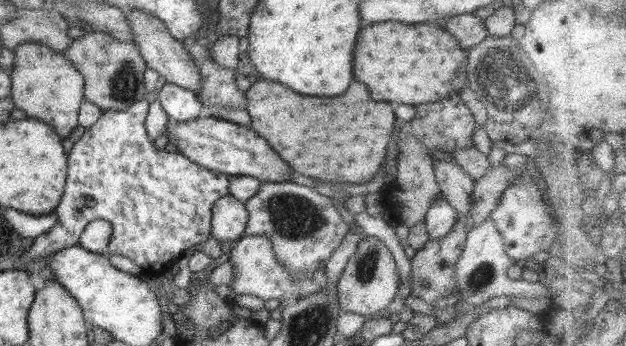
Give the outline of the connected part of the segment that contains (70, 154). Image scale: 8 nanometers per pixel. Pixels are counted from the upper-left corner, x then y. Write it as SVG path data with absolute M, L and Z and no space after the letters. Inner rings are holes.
M145 99L138 100L136 103L131 103L126 109L122 111L103 110L98 116L98 119L90 126L85 128L80 138L71 146L74 149L66 151L67 163L68 163L68 177L66 177L66 187L64 187L64 193L60 197L60 203L53 209L53 212L57 215L57 222L44 234L36 236L32 245L26 249L24 255L22 255L21 265L18 269L23 269L28 262L34 262L40 260L40 258L46 258L52 256L52 254L73 247L78 244L79 236L82 234L84 226L92 220L103 219L110 223L113 230L110 232L109 246L106 247L106 256L109 253L113 255L120 255L126 257L138 266L143 275L152 274L158 275L166 273L172 263L176 263L182 253L188 248L191 248L197 243L203 243L210 238L211 232L211 207L212 204L227 194L227 175L220 173L219 171L208 171L204 167L200 167L196 163L192 163L189 159L186 159L182 153L167 152L166 150L157 150L154 148L152 141L148 139L145 132L145 117L147 116L147 109L149 103Z

